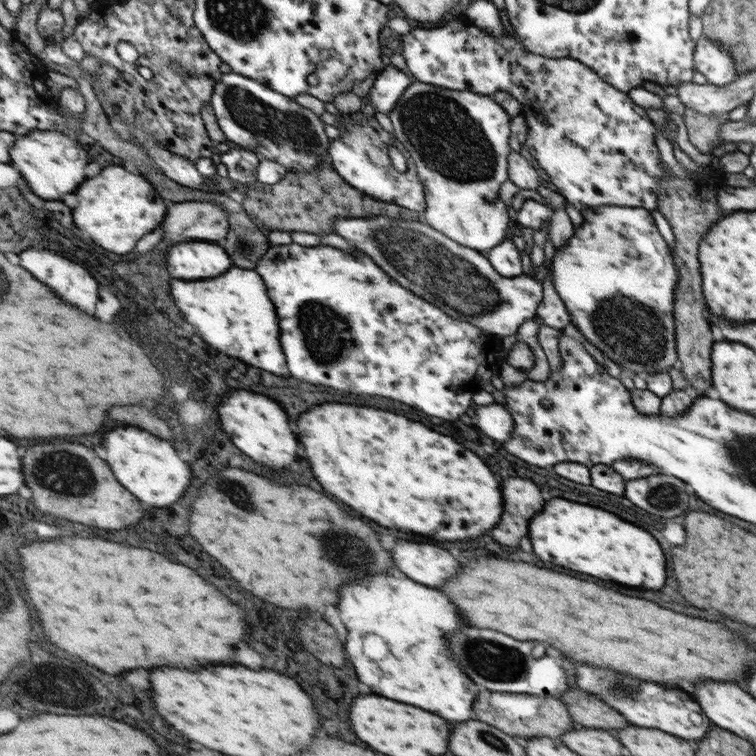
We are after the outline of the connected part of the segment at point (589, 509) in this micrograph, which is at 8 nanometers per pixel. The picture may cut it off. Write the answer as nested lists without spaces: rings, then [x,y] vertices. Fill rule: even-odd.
[[[549,498],[545,500],[545,510],[535,514],[533,522],[529,522],[527,538],[539,560],[605,582],[651,590],[661,588],[665,580],[665,560],[651,534],[593,506]]]

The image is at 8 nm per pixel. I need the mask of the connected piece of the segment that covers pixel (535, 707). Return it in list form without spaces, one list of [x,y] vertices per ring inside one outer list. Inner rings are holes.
[[[480,690],[477,693],[477,704],[473,704],[473,712],[477,720],[489,722],[489,726],[501,726],[505,734],[513,736],[547,737],[557,738],[559,734],[569,731],[571,726],[572,715],[569,714],[567,706],[558,698],[543,698],[533,696],[532,694],[523,693],[501,693],[491,692],[489,690]]]

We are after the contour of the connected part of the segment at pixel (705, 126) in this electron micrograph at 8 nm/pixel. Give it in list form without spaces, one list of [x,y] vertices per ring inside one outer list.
[[[685,108],[685,126],[689,142],[702,153],[710,153],[719,143],[719,126],[728,121],[728,113],[703,115],[692,108]]]

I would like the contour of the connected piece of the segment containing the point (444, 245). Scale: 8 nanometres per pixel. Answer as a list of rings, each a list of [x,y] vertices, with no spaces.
[[[373,215],[365,218],[335,217],[333,228],[337,236],[341,236],[354,249],[365,252],[389,278],[393,278],[395,282],[405,287],[405,290],[412,291],[425,302],[440,307],[445,314],[453,318],[472,323],[483,332],[500,338],[509,334],[515,335],[521,322],[527,321],[536,314],[537,305],[541,300],[541,282],[526,274],[514,277],[501,275],[488,261],[486,252],[482,253],[481,250],[461,246],[460,243],[453,242],[453,239],[447,238],[427,224],[411,219]]]

